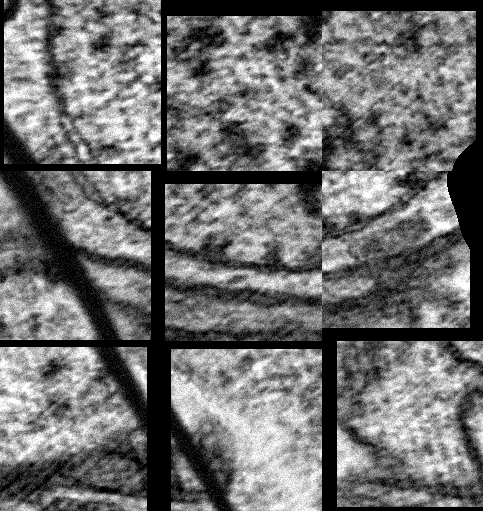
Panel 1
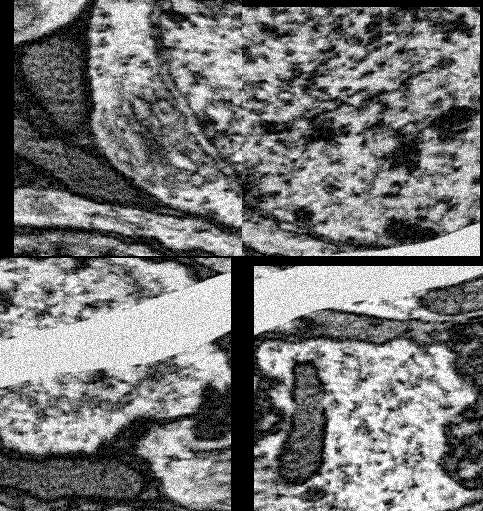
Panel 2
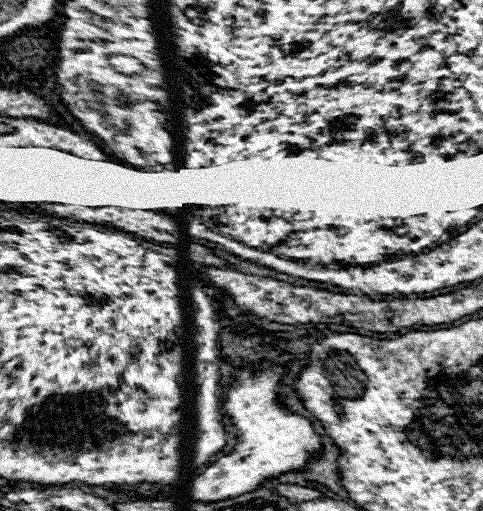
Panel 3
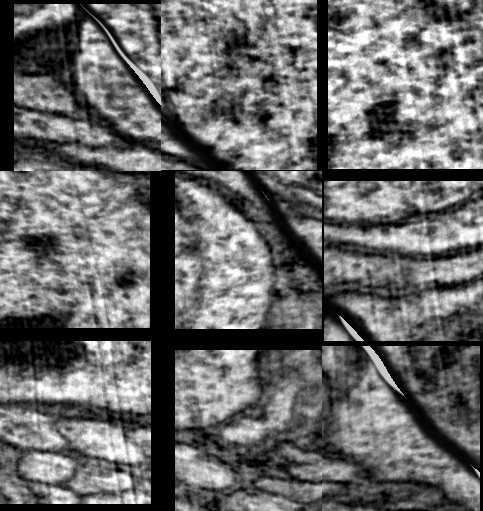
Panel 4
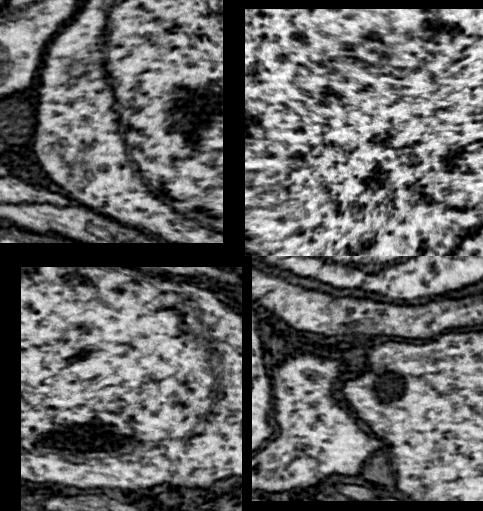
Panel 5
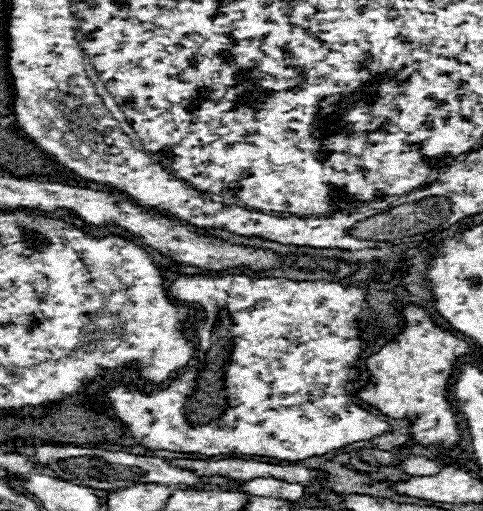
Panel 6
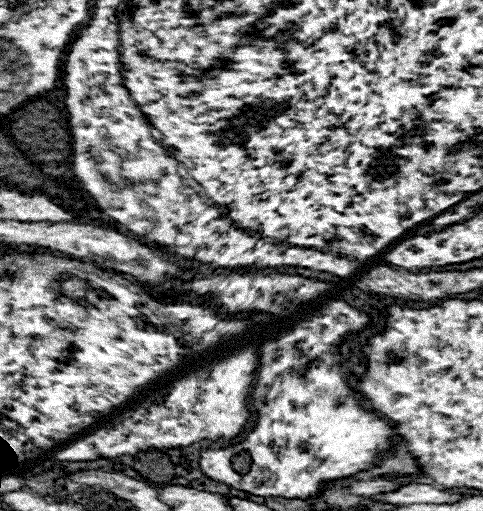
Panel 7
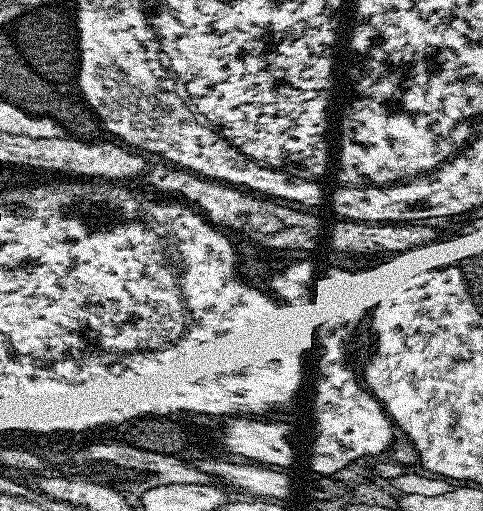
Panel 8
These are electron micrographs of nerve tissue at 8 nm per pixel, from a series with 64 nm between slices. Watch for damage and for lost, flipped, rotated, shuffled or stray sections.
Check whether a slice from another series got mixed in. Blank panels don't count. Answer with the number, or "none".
none

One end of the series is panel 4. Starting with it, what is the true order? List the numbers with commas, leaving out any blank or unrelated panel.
4, 3, 5, 7, 8, 1, 6, 2

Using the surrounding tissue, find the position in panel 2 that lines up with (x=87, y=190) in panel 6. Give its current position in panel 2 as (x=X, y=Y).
(x=168, y=215)

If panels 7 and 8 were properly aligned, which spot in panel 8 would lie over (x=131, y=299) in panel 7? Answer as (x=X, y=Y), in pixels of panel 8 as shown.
(x=134, y=201)

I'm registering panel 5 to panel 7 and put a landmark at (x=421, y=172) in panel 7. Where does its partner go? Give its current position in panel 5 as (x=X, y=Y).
(x=405, y=185)

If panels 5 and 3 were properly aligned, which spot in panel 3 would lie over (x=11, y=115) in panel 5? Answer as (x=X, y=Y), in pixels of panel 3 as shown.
(x=30, y=45)

